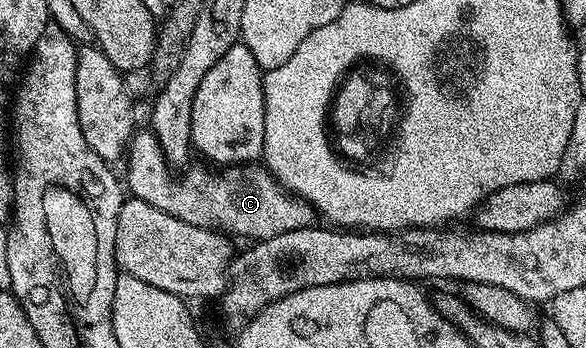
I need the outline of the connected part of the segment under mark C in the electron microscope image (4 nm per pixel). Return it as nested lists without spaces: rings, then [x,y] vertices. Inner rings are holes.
[[[149,128],[139,129],[130,139],[129,158],[130,167],[126,170],[126,176],[124,175],[129,193],[152,204],[152,208],[160,208],[193,226],[203,226],[205,230],[215,229],[230,236],[239,234],[242,238],[250,238],[246,240],[261,240],[315,225],[314,207],[301,197],[287,192],[265,165],[238,164],[233,168],[223,169],[226,170],[223,174],[218,168],[194,166],[183,178],[174,182],[162,147],[158,145],[153,130]]]

